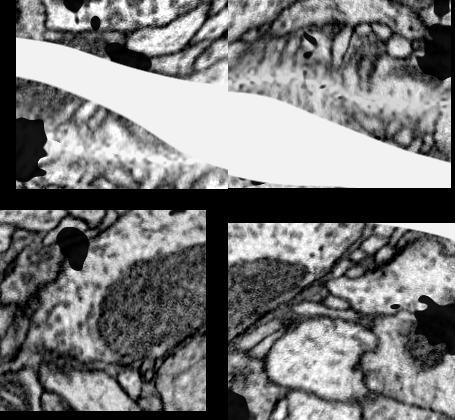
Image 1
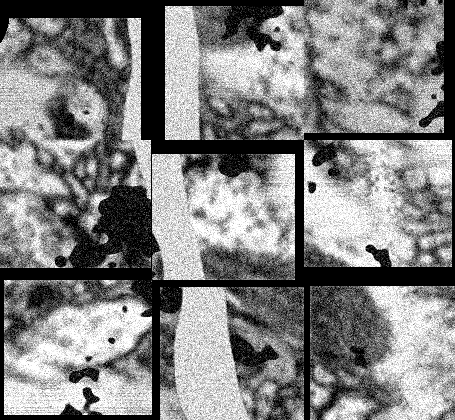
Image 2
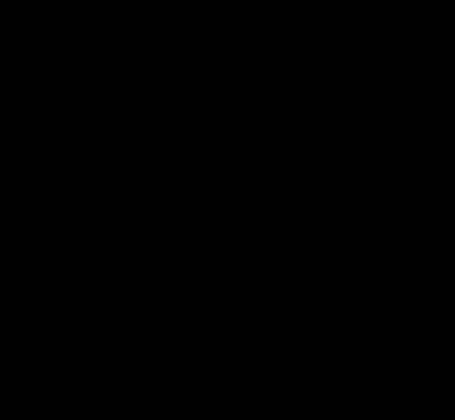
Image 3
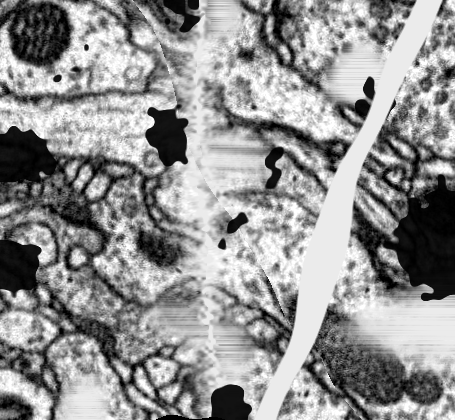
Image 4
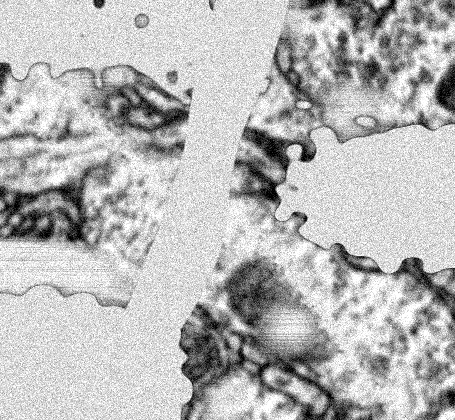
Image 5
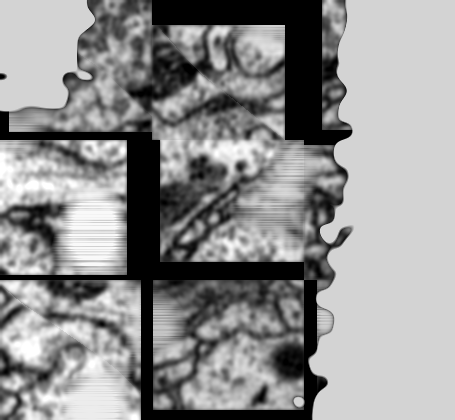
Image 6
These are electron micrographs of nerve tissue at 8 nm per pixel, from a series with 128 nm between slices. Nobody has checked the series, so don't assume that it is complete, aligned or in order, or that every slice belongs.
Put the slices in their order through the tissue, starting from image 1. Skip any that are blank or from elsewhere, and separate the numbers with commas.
1, 2, 5, 4, 6

